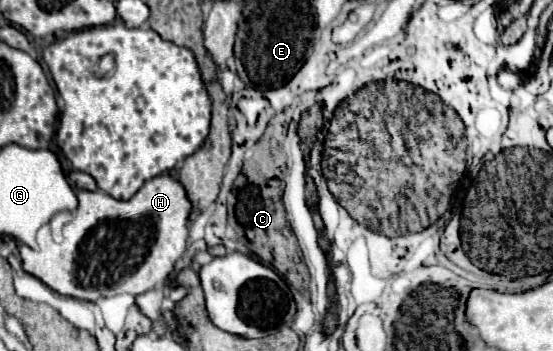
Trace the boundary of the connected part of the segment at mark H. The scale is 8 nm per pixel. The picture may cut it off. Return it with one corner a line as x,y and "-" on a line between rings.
157,176
151,178
141,186
141,190
131,200
115,200
105,192
89,192
77,190
79,206
75,210
75,218
71,224
65,226
65,240
63,244
51,242
49,236
39,236
39,250
31,250
29,246
21,246
21,260
23,270
39,278
51,290
73,296
79,300
99,300
103,296
115,294
131,294
139,296
157,284
165,282
173,272
175,262
185,250
185,240
189,234
189,200
185,196
183,186
173,180
171,176

